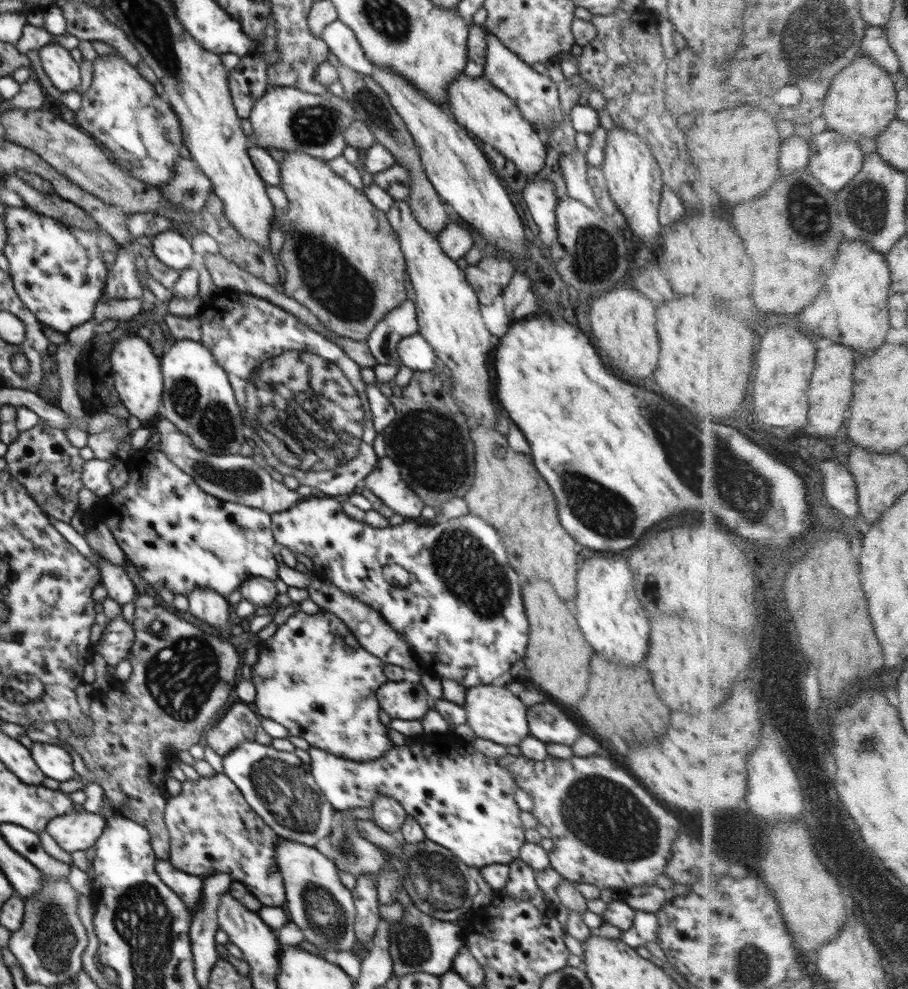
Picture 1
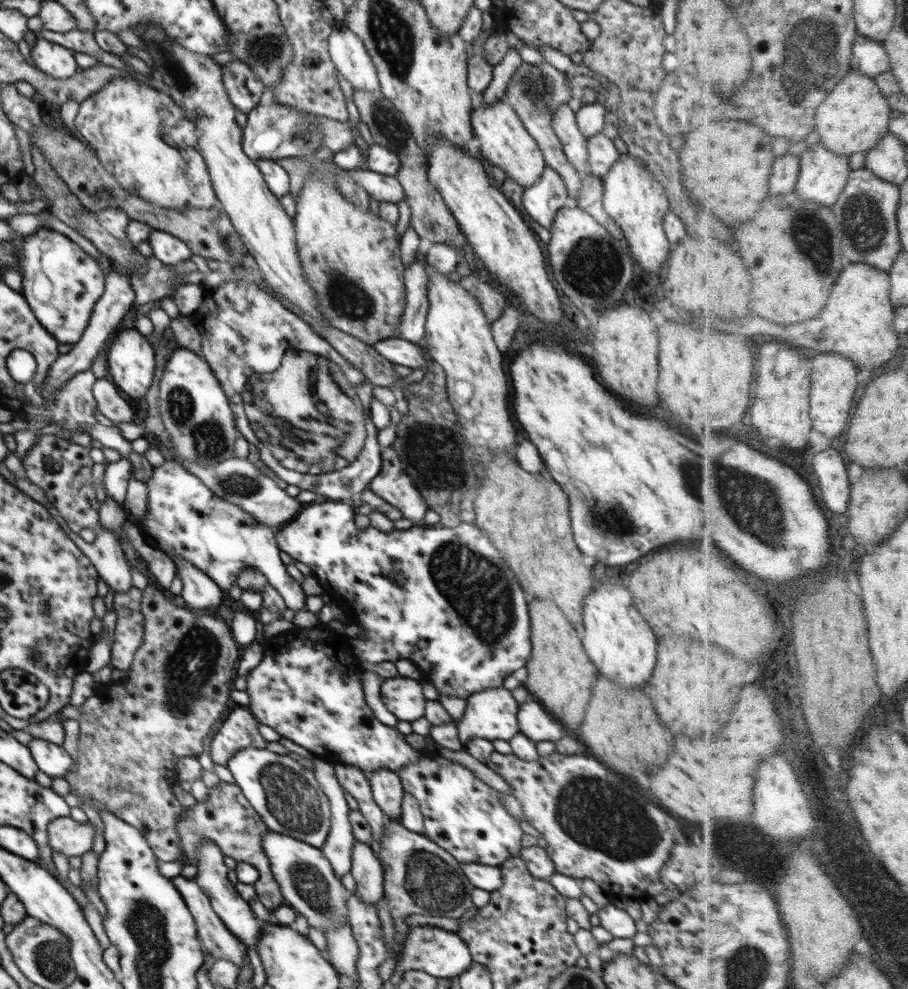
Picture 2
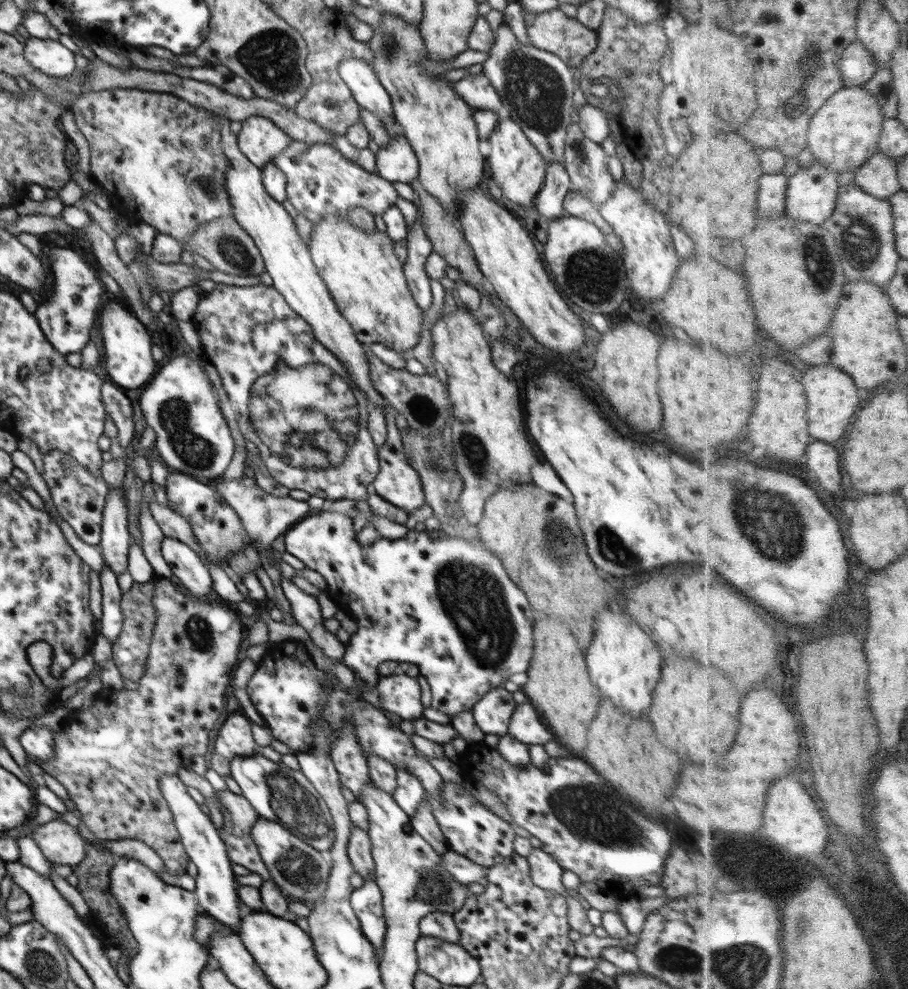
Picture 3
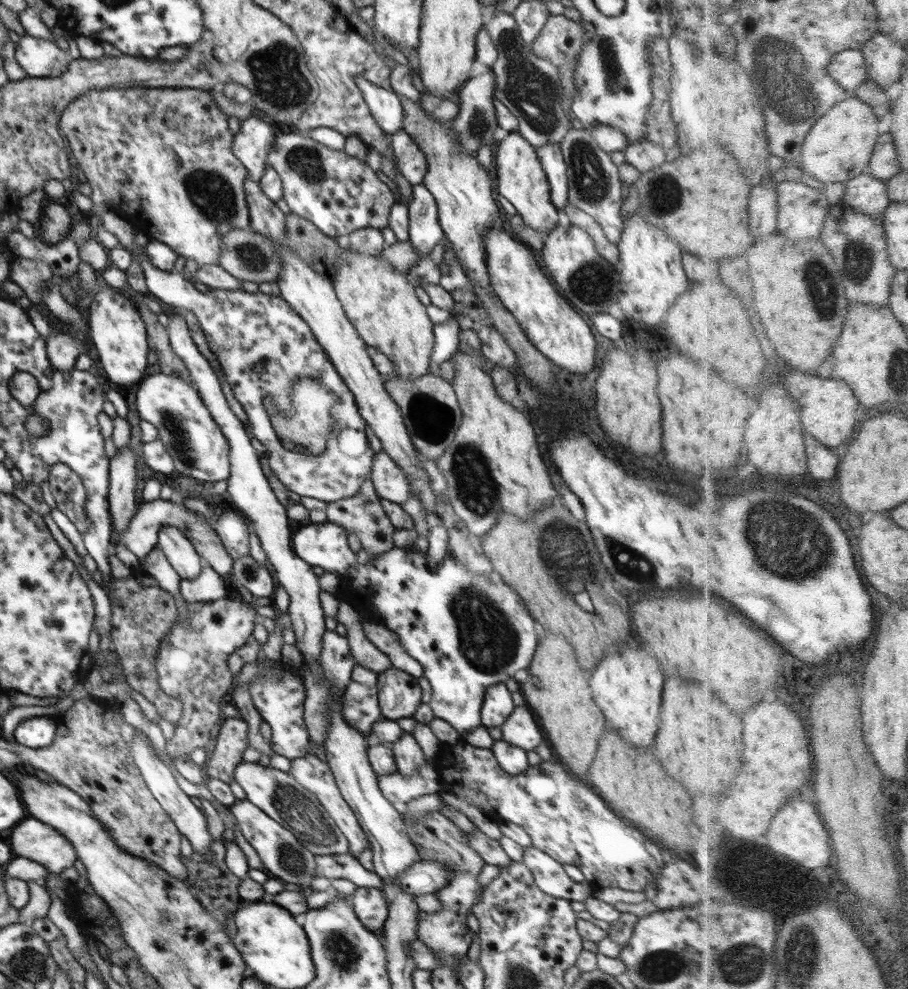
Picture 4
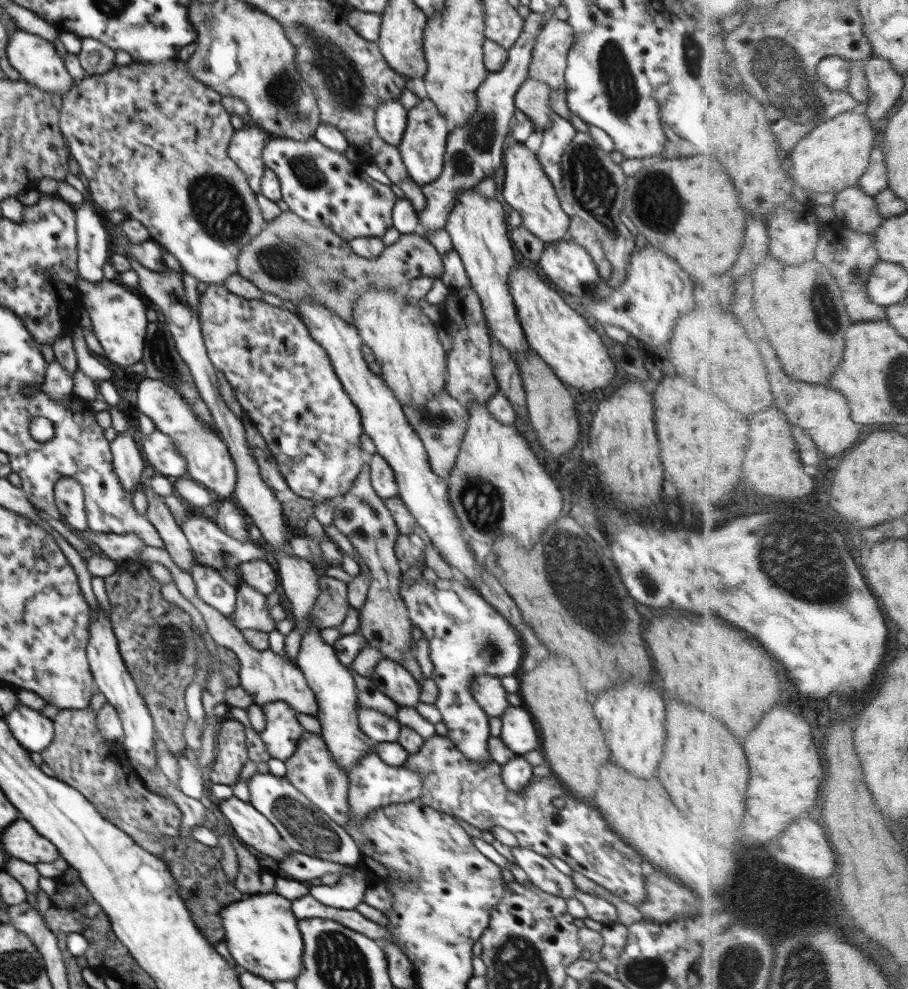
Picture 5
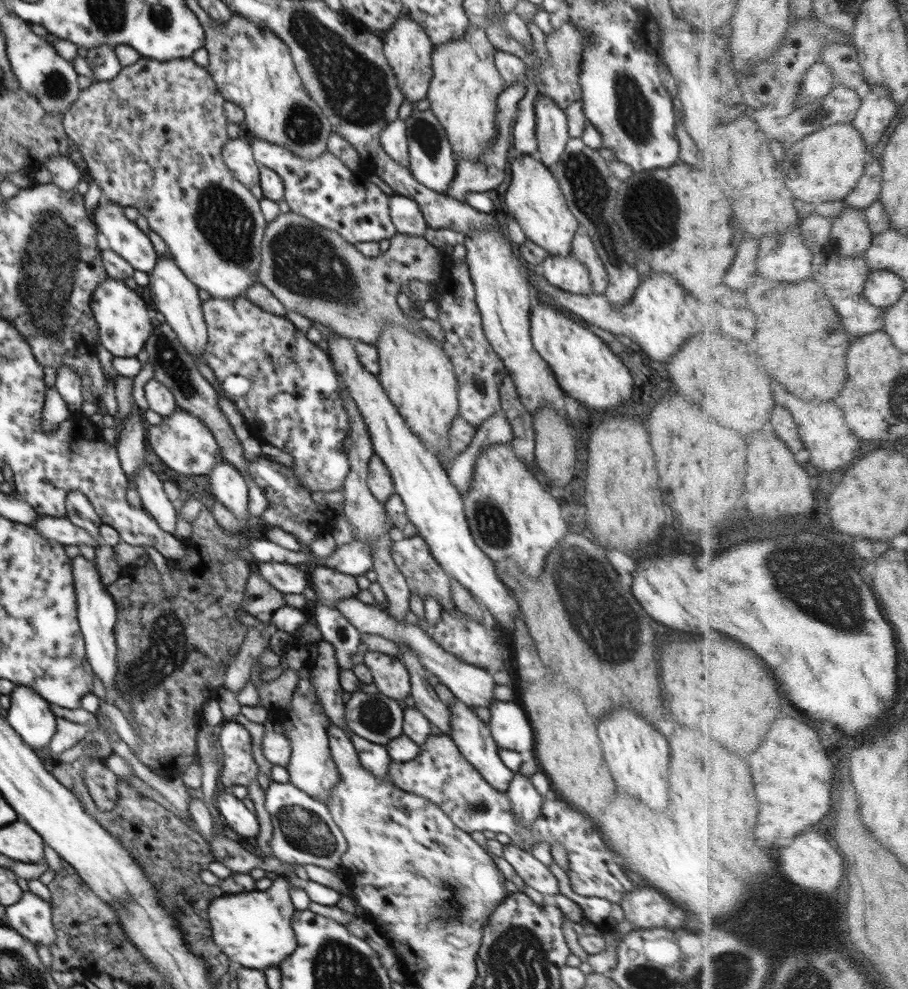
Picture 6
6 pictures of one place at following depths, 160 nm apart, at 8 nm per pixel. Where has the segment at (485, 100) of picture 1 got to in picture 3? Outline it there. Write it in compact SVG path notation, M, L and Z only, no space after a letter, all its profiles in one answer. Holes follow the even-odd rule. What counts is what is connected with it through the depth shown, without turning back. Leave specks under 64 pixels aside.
M505 114L500 116L488 142L490 142L491 150L486 160L492 172L491 176L501 188L502 194L517 205L531 208L534 211L534 199L544 184L548 163L528 141L520 125Z

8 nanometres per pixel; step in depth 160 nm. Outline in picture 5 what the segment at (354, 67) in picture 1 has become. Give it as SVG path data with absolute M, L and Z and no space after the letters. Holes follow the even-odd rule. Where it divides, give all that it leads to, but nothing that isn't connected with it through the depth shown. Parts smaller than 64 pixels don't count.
M400 100L386 101L376 109L375 126L378 135L386 143L398 148L407 126L408 111Z

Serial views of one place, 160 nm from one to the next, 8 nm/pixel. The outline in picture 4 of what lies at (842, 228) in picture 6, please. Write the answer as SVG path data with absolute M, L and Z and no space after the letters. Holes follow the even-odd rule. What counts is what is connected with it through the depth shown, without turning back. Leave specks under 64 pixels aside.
M871 169L846 184L844 199L866 215L884 218L891 206L889 183L880 180Z

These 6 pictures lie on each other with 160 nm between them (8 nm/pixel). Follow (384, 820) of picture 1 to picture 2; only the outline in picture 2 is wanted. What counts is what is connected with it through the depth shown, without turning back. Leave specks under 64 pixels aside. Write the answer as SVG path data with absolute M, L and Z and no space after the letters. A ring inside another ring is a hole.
M381 768L369 772L368 779L374 800L385 816L395 821L400 820L404 793L400 777L394 771Z

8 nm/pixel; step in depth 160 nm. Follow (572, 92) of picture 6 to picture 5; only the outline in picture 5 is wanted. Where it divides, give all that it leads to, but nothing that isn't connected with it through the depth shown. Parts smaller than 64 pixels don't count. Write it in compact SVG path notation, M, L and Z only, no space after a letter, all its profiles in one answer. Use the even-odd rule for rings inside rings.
M553 16L545 25L542 25L537 34L533 46L532 63L529 67L529 74L532 79L548 85L550 91L552 91L550 96L552 111L564 119L569 119L571 116L566 102L565 73L567 68L567 54L573 45L574 39L574 29L568 24L568 21L558 20Z

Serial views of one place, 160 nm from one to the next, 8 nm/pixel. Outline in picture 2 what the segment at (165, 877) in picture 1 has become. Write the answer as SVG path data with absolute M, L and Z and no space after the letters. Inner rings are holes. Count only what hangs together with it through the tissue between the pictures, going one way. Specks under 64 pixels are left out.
M178 875L170 880L182 893L188 910L194 917L203 950L207 950L217 959L223 958L233 962L239 969L245 962L249 962L247 946L226 928L195 879L185 879Z

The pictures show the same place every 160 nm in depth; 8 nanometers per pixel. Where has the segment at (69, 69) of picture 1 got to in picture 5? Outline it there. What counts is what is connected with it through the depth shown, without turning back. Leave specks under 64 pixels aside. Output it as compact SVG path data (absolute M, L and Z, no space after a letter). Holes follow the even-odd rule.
M3 9L4 18L12 25L12 32L8 35L5 52L9 58L10 65L20 74L21 81L38 88L43 92L68 93L73 88L75 81L67 72L64 59L60 57L53 44L42 38L22 30L16 21Z

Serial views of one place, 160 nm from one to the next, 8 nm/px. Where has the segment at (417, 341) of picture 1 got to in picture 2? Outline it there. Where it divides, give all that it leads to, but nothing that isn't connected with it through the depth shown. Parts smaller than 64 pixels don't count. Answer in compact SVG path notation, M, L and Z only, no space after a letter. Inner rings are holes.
M400 337L379 341L373 348L382 357L387 358L393 365L409 366L412 370L423 366L429 356L425 356L426 351L419 343L413 343Z

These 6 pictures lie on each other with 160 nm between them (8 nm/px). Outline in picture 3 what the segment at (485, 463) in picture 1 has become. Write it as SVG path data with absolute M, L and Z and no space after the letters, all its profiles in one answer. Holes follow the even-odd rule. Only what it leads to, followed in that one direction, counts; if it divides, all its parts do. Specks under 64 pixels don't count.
M533 483L515 484L508 488L500 488L496 494L488 498L484 506L484 518L477 524L477 528L482 542L490 546L490 550L500 558L500 562L504 562L508 576L514 580L514 584L518 584L518 588L522 588L522 592L526 592L530 604L536 610L546 612L546 616L560 616L564 624L568 624L572 634L580 640L580 650L586 653L586 648L592 640L594 614L610 604L614 590L610 584L598 586L598 582L602 580L596 574L596 566L588 558L584 536L578 528L578 518L574 510L572 502L566 502Z

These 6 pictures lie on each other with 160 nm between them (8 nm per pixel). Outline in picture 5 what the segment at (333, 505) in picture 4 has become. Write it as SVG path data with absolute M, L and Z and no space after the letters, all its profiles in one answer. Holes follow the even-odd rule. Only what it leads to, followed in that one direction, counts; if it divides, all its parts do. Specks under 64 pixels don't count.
M369 463L361 468L361 473L353 482L350 490L336 500L333 523L359 553L368 565L372 574L372 583L368 590L365 604L360 611L360 627L358 633L368 637L369 645L377 648L381 654L400 663L412 677L422 686L423 674L416 660L415 653L410 650L412 643L412 622L406 614L403 598L400 595L400 574L404 573L403 566L395 556L395 543L400 534L394 517L388 507L371 485Z

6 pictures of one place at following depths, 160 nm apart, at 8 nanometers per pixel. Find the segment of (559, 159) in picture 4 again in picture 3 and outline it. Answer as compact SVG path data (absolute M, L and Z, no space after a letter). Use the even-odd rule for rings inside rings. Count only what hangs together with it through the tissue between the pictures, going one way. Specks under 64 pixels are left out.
M559 162L548 163L545 181L534 199L534 208L546 222L568 216L564 200L569 193L569 176L565 166Z

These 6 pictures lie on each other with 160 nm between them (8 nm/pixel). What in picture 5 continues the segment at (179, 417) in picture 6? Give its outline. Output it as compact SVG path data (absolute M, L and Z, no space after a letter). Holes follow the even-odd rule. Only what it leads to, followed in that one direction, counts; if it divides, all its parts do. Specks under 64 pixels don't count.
M156 429L151 435L144 438L142 452L153 466L155 474L174 479L187 475L187 462L175 447L174 441Z

